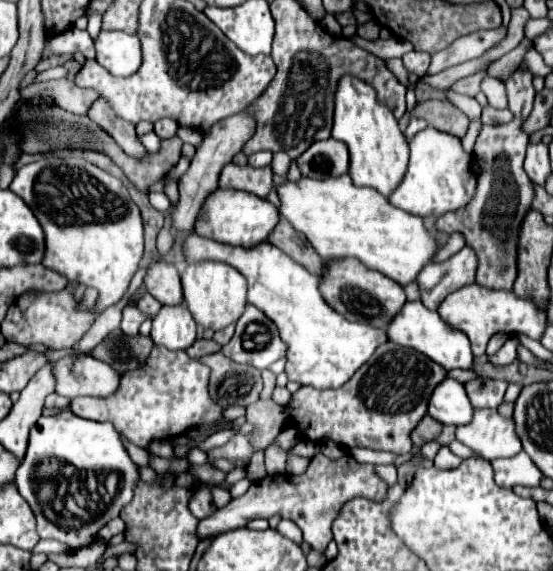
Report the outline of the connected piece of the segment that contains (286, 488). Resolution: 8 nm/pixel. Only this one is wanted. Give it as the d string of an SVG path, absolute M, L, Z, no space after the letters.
M317 453L311 459L309 469L301 475L301 477L293 477L293 475L285 475L279 479L273 479L275 485L269 487L267 485L267 477L261 481L251 483L249 491L237 499L231 499L227 507L217 509L211 517L205 517L199 521L197 525L197 537L199 541L229 531L229 529L237 529L237 527L245 527L249 521L253 519L269 519L271 515L279 513L283 519L291 519L299 525L299 529L303 531L303 539L319 553L325 553L327 543L333 539L331 535L331 523L335 521L337 513L341 511L341 505L345 501L351 501L355 497L365 497L365 499L385 499L385 489L387 483L383 479L379 479L373 473L373 465L367 463L359 463L355 461L351 455L345 455L337 461L327 459L325 455Z

